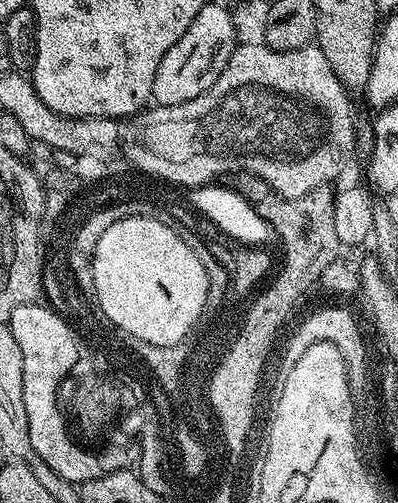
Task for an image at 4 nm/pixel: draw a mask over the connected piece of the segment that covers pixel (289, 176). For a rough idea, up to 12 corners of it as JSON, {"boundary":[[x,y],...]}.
{"boundary":[[249,40],[183,104],[142,109],[125,154],[202,187],[246,170],[282,198],[357,150],[316,44]]}

